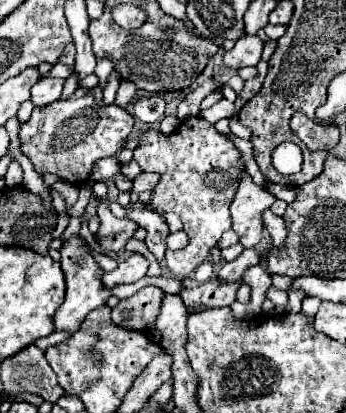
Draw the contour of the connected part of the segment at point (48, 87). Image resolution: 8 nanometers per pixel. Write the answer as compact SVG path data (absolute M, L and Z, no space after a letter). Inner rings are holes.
M42 78L32 86L32 102L34 106L46 106L60 98L64 88L64 78Z

